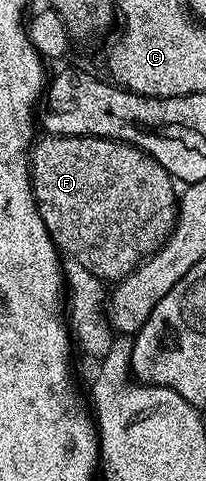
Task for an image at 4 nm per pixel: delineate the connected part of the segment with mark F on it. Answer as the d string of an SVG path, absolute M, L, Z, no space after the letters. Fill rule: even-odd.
M46 134L35 139L28 153L28 163L34 201L59 253L67 257L70 255L77 267L96 274L103 282L123 280L143 260L153 256L174 229L179 198L176 188L174 192L175 181L166 173L164 166L160 166L160 162L133 144L109 140L103 136Z

